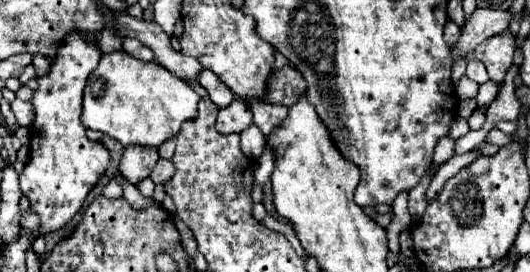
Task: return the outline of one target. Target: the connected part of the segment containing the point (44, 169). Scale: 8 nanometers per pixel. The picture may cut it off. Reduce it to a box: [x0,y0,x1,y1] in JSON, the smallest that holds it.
[20,29,108,233]

